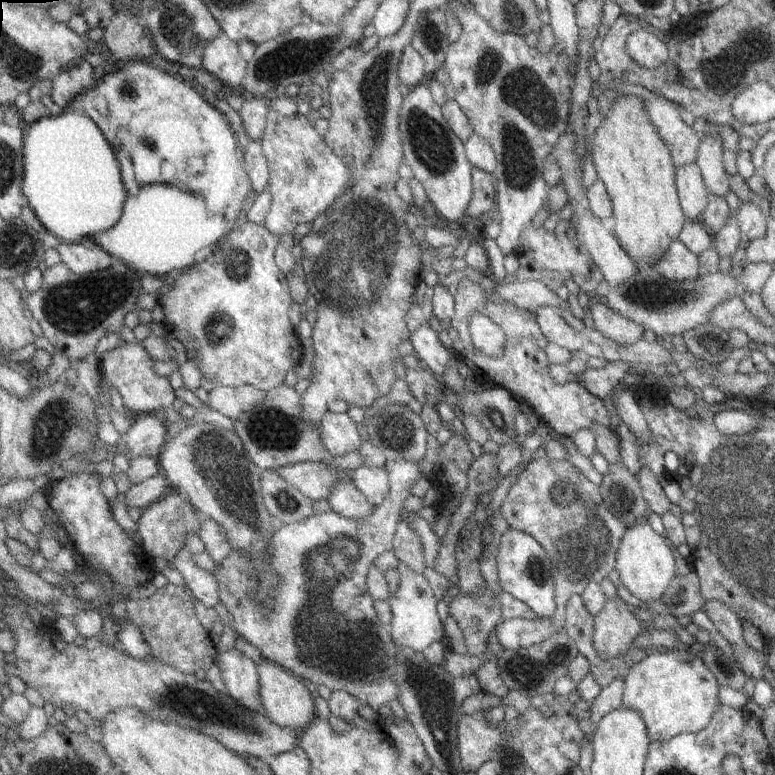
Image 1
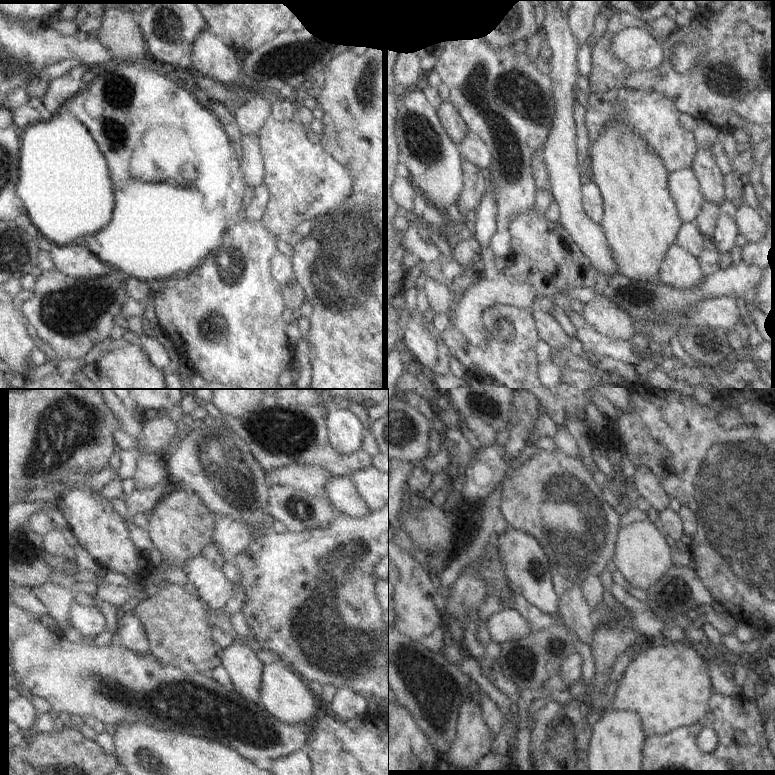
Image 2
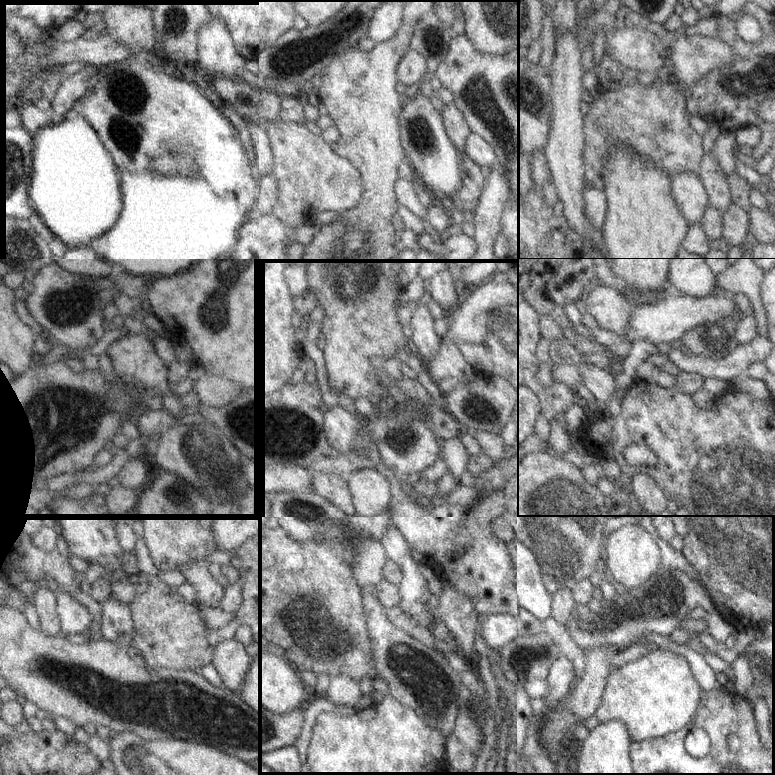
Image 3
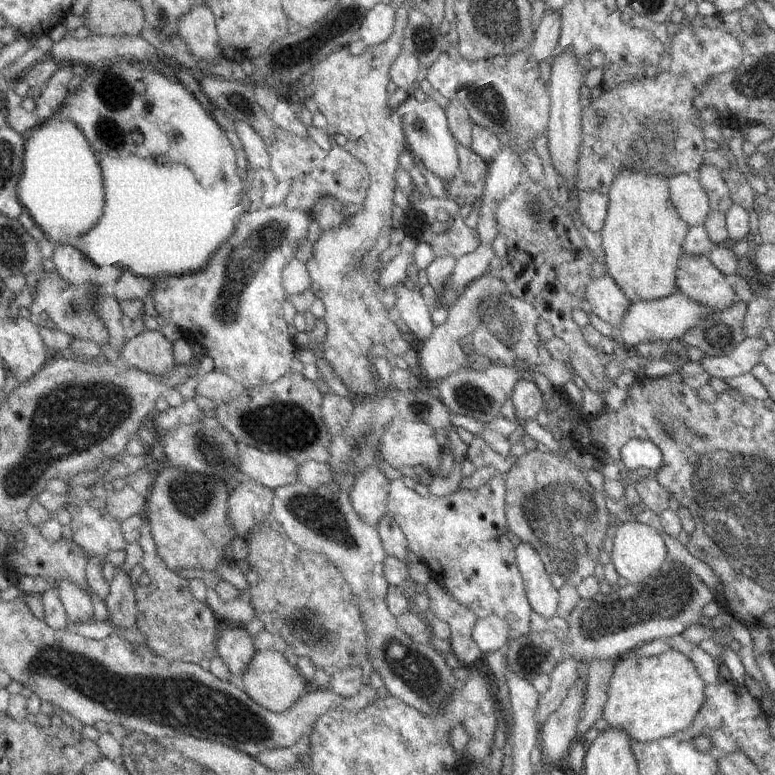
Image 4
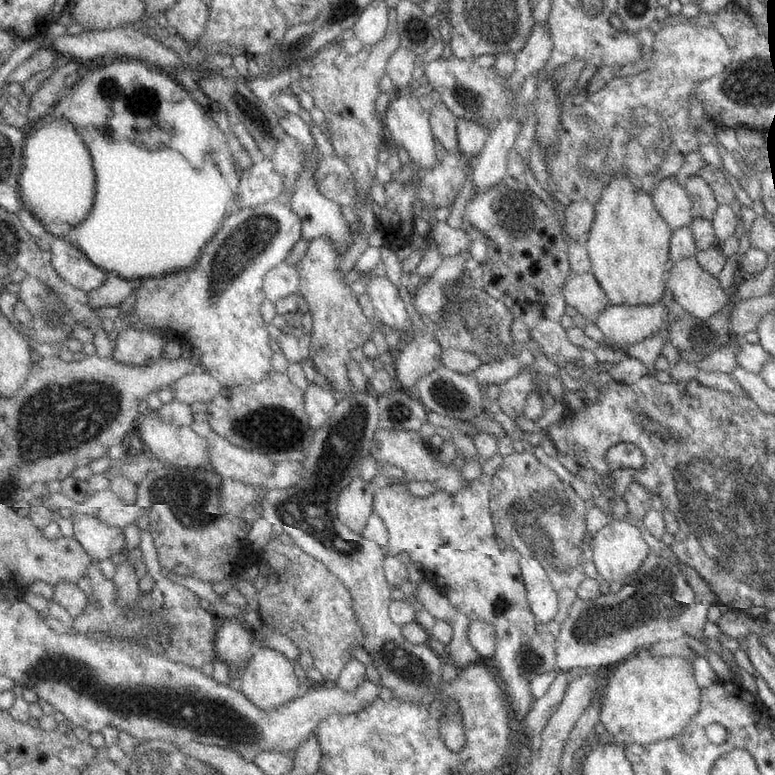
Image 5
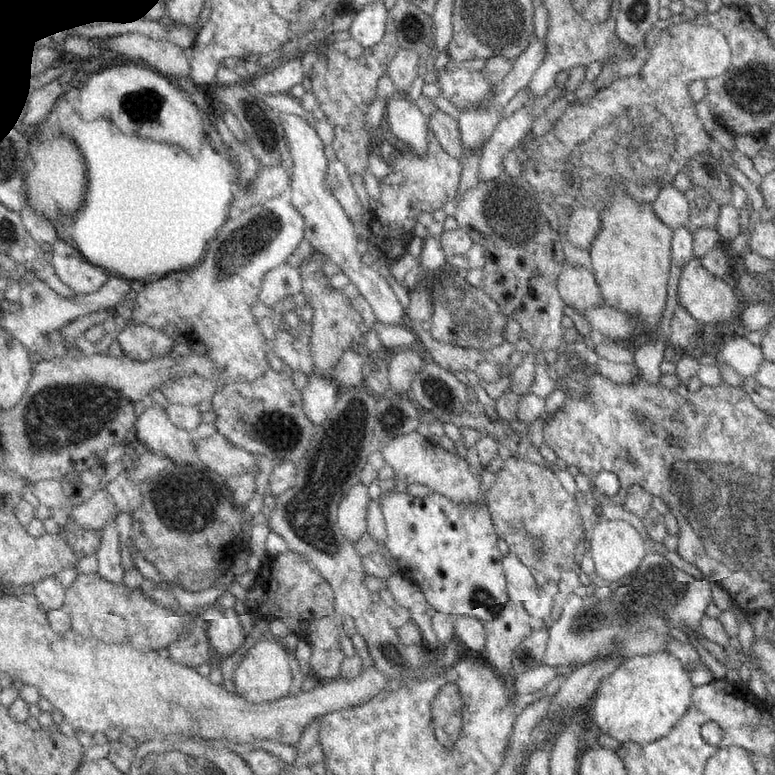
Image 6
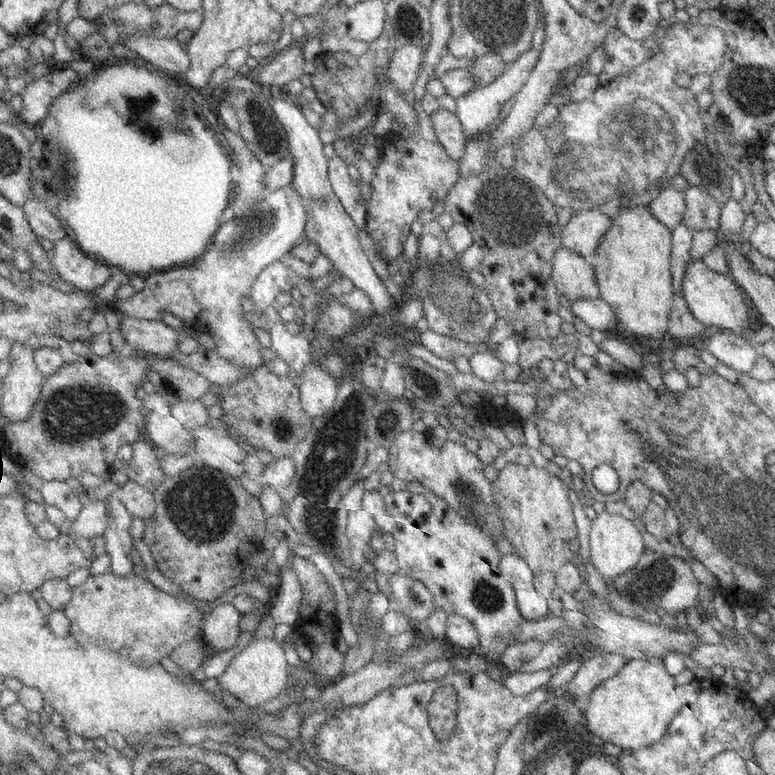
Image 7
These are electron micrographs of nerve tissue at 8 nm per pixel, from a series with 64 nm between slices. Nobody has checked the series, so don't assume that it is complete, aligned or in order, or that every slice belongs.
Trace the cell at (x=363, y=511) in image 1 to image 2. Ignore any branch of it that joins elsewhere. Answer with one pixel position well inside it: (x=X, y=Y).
(x=342, y=491)

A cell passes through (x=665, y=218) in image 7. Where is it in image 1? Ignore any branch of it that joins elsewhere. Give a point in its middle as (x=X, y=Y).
(x=692, y=195)

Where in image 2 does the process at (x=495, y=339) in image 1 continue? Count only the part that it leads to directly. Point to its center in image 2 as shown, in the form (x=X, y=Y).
(x=466, y=322)

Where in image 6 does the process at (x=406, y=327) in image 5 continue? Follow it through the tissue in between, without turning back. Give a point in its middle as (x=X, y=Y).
(x=329, y=229)

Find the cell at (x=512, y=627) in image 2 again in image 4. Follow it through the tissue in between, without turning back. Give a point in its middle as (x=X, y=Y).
(x=490, y=634)

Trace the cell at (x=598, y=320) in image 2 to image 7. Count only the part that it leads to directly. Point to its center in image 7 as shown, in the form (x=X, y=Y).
(x=572, y=275)

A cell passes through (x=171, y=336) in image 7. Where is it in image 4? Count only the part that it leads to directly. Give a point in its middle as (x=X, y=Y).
(x=150, y=351)

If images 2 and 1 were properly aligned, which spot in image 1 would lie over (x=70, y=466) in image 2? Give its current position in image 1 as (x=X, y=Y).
(x=62, y=464)

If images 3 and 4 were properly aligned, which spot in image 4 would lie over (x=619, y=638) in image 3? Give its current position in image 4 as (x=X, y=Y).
(x=629, y=637)

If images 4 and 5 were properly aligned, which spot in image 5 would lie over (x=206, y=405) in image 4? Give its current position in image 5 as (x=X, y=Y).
(x=192, y=407)

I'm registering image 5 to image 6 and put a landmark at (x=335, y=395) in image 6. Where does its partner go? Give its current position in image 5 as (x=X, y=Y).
(x=333, y=394)

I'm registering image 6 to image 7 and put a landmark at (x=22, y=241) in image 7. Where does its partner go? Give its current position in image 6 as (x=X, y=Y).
(x=22, y=244)

